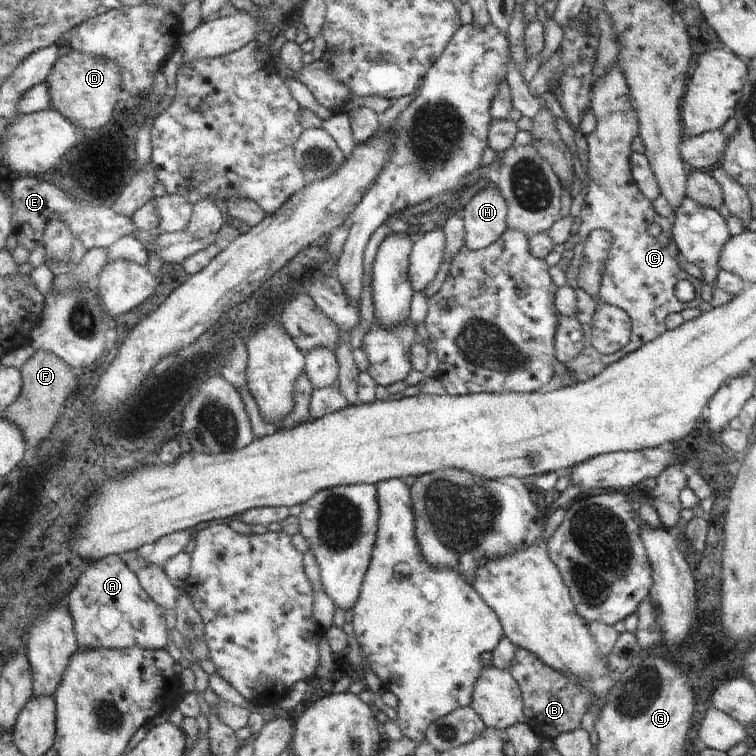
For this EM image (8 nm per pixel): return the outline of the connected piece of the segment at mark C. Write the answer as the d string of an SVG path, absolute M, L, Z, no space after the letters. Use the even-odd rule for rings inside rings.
M618 66L611 68L611 72L607 72L603 78L599 78L597 84L594 84L592 110L597 124L594 131L587 136L590 182L584 205L580 210L578 234L584 243L591 232L606 229L613 232L615 242L605 262L599 298L593 298L587 290L579 287L578 270L584 249L582 244L574 247L573 258L565 272L567 285L572 286L577 295L576 318L583 326L585 342L585 350L580 357L564 364L574 384L596 378L603 370L612 366L613 362L619 362L625 356L640 350L641 346L659 338L663 332L669 330L665 324L669 314L680 313L686 308L695 309L702 302L701 282L684 272L677 262L682 259L672 239L669 238L672 231L671 219L657 214L654 202L645 196L633 178L633 142L640 137L640 123L636 108L632 104L628 83ZM651 224L664 228L663 234L651 236L649 234ZM681 280L686 280L695 289L695 297L690 302L679 302L675 297L675 284ZM599 302L621 308L631 318L631 342L623 350L611 355L598 352L591 342L592 319Z

